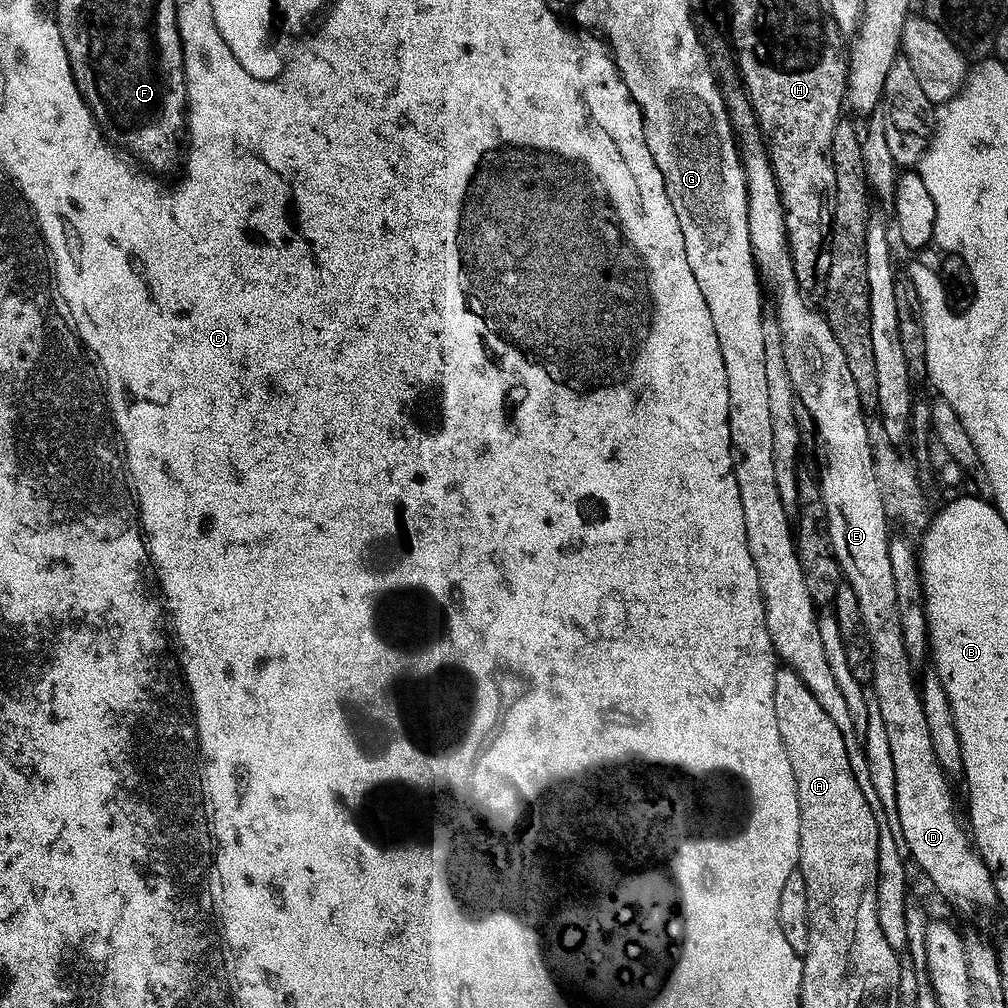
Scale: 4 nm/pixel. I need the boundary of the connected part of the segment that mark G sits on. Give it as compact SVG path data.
M685 42L684 45L672 48L672 52L668 52L668 48L652 48L652 52L644 52L644 48L620 48L614 43L614 54L617 55L617 61L623 71L624 77L628 82L629 89L633 93L633 97L637 99L642 110L642 118L644 119L644 129L646 130L646 142L650 145L650 158L654 162L654 170L658 174L658 182L662 190L662 198L666 202L666 210L670 214L670 218L676 221L676 233L680 239L680 253L686 262L686 266L690 270L690 274L694 274L694 278L698 282L698 286L702 286L702 290L710 298L712 309L716 315L716 325L718 326L718 338L722 342L722 350L724 351L724 362L728 365L728 381L730 382L730 414L732 415L732 441L730 442L730 450L734 458L734 470L738 474L738 486L742 490L742 506L746 510L746 526L748 527L748 537L750 538L750 550L754 554L754 566L758 570L758 578L760 579L760 589L762 590L762 602L766 610L766 626L770 630L770 646L774 646L774 658L778 658L780 668L791 673L799 681L799 685L803 685L804 689L814 698L814 702L818 702L819 708L824 711L832 721L834 726L838 726L838 730L846 733L846 706L842 702L842 697L838 694L838 686L834 682L834 678L830 674L830 665L826 659L826 635L825 629L820 629L820 620L818 609L811 598L810 593L806 590L806 581L803 578L803 572L799 568L799 562L794 551L793 537L786 530L786 513L782 507L782 497L778 494L778 478L774 478L773 467L773 429L770 426L769 415L769 398L766 395L766 355L765 355L765 340L762 335L763 315L760 303L754 292L754 282L750 274L750 254L752 253L752 217L744 211L744 181L741 180L740 168L736 165L736 155L733 152L731 142L730 125L727 124L727 116L723 111L719 96L716 94L716 88L713 88L712 80L709 79L708 72L705 71L705 65L702 63L701 55L698 54L697 48L691 42Z

